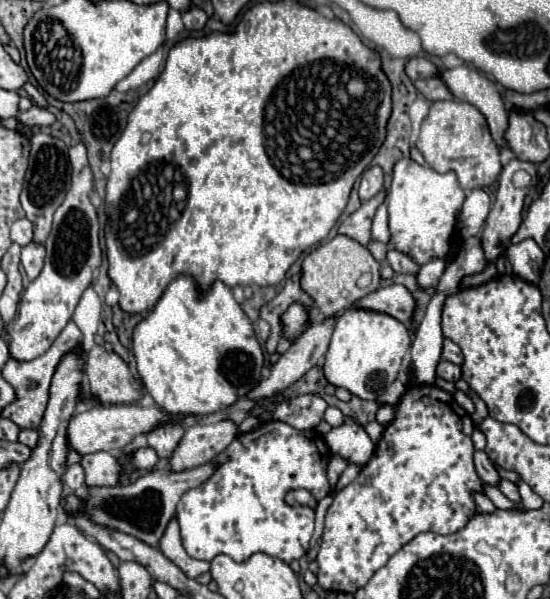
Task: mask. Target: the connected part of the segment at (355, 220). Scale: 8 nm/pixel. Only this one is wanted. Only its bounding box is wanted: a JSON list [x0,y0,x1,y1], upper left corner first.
[338,191,386,245]

